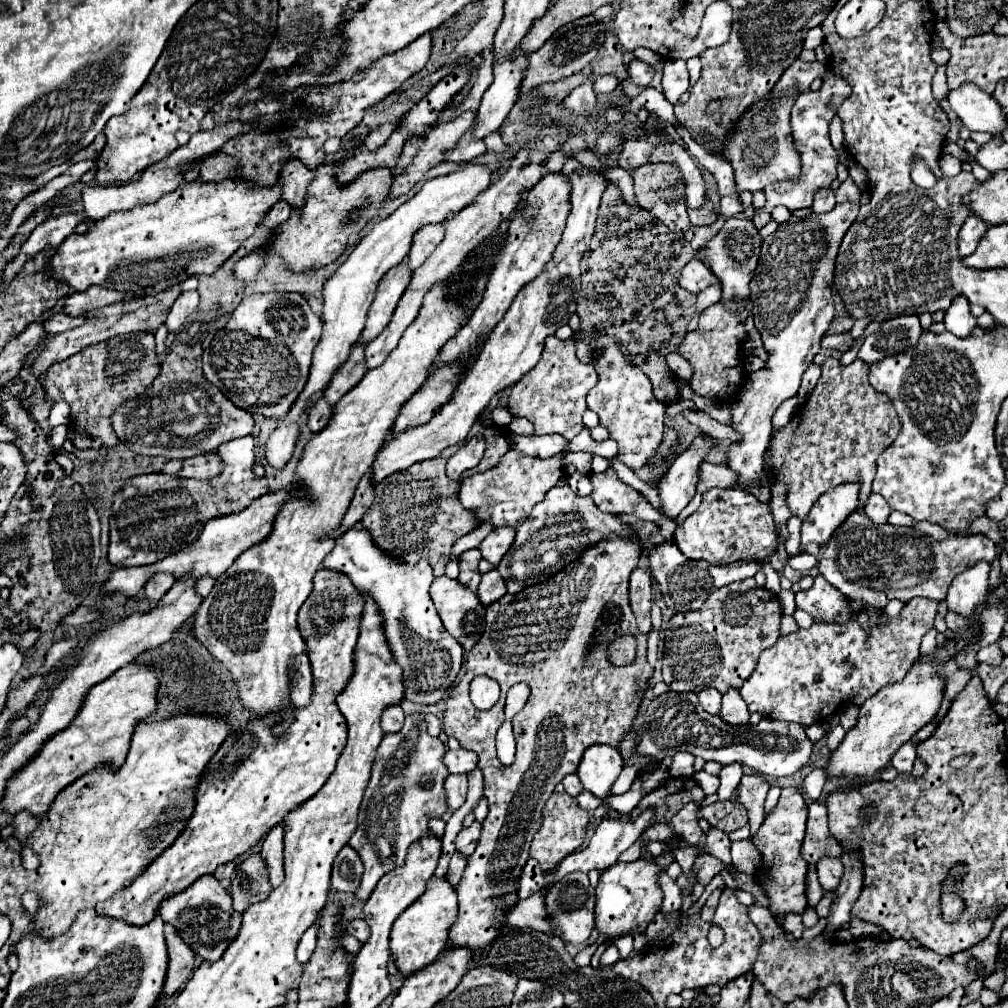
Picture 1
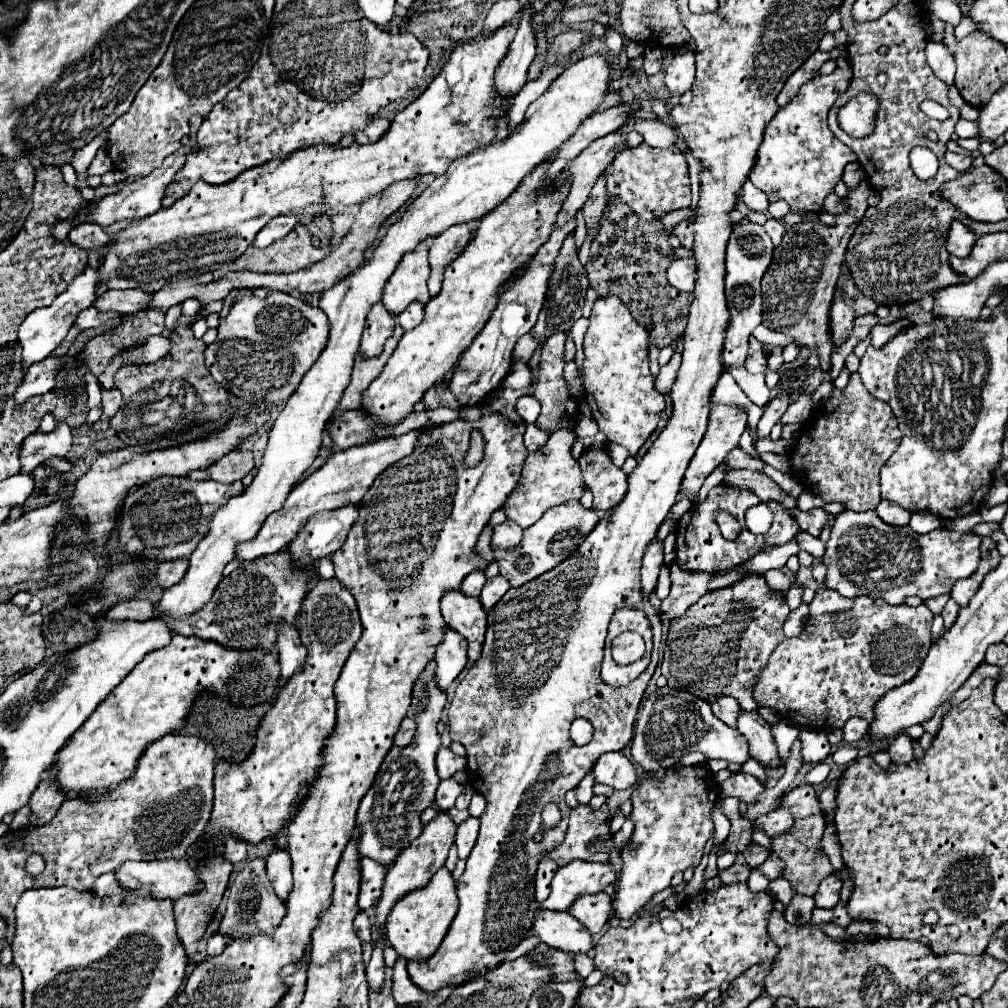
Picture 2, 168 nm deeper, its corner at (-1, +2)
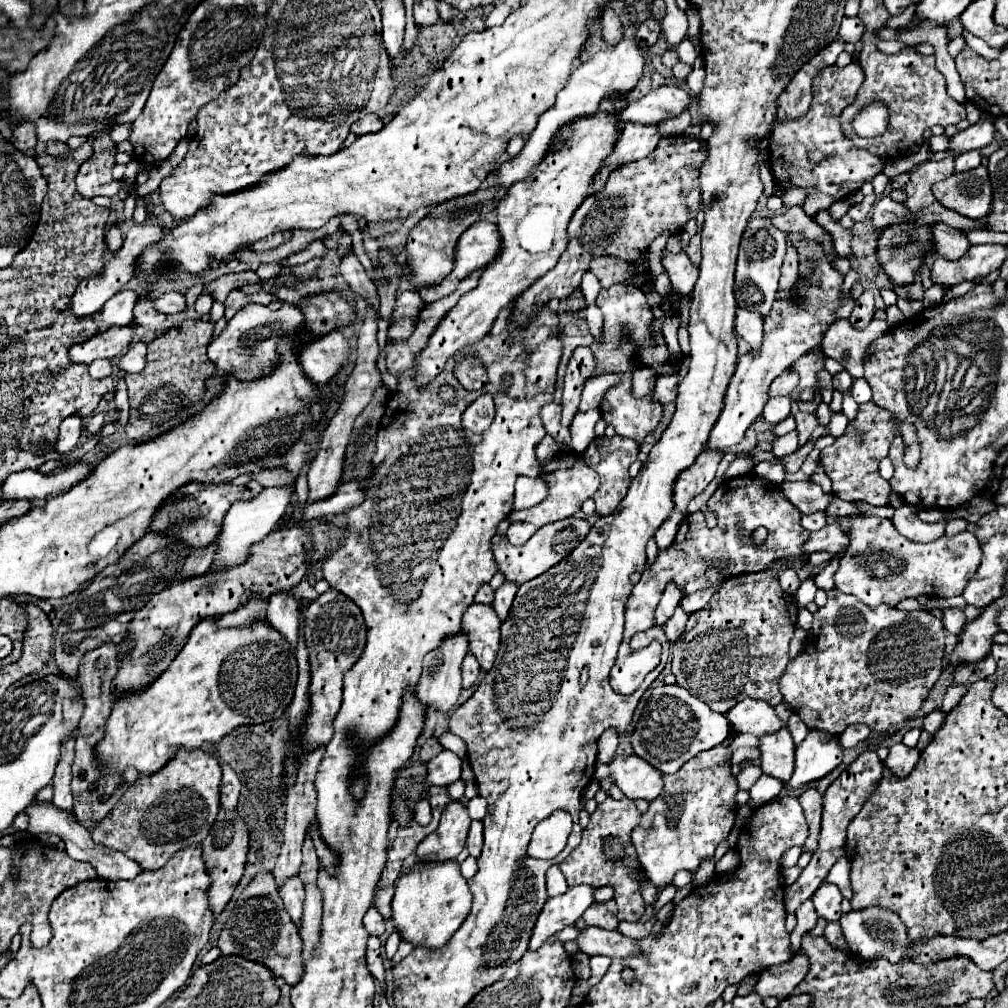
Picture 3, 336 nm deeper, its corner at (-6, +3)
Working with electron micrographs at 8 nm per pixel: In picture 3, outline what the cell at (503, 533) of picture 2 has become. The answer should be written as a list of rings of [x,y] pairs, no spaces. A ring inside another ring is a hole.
[[[512,522],[508,532],[506,532],[506,538],[514,544],[514,546],[520,546],[520,544],[526,544],[526,540],[536,532],[534,526],[530,526],[528,522]]]

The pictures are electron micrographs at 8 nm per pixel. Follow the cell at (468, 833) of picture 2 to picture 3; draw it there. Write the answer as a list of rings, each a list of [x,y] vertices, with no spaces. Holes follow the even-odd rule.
[[[474,820],[474,822],[470,824],[466,848],[470,850],[470,856],[474,856],[474,858],[480,856],[480,850],[482,850],[482,822],[480,822],[480,820]]]

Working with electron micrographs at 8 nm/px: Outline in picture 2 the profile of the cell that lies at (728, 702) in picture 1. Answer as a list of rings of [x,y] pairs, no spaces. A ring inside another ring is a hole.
[[[757,711],[751,713],[741,713],[739,723],[737,723],[739,733],[743,733],[749,741],[749,755],[753,755],[755,761],[759,761],[765,767],[777,769],[781,767],[781,759],[777,753],[777,745],[773,741],[771,725],[759,717]]]

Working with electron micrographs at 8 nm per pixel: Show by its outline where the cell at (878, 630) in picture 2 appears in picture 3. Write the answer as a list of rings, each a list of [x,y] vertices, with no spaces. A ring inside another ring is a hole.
[[[836,588],[828,590],[828,602],[814,614],[804,650],[796,658],[790,658],[780,678],[784,702],[790,704],[810,730],[840,734],[848,726],[864,722],[874,732],[890,732],[896,724],[912,718],[920,710],[934,682],[942,674],[944,638],[942,622],[928,610],[902,612],[886,604],[870,608],[858,598],[842,594]]]

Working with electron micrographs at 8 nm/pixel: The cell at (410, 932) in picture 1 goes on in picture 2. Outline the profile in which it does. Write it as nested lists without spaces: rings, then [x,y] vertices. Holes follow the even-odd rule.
[[[441,867],[423,889],[409,891],[405,897],[399,899],[399,903],[393,905],[385,923],[387,941],[399,953],[399,957],[405,957],[407,961],[429,959],[439,949],[451,925],[451,919],[457,915],[457,909],[459,909],[459,899],[457,899],[455,879],[445,867]]]

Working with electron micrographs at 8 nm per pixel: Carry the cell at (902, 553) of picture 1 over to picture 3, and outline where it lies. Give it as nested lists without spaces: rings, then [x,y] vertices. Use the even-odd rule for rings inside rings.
[[[840,516],[836,522],[846,530],[848,546],[842,550],[840,568],[834,574],[836,588],[844,594],[854,594],[858,600],[876,608],[878,604],[896,606],[904,598],[918,596],[958,596],[966,582],[974,578],[982,548],[972,532],[964,530],[954,536],[942,534],[928,544],[902,538],[890,520],[878,516]]]

